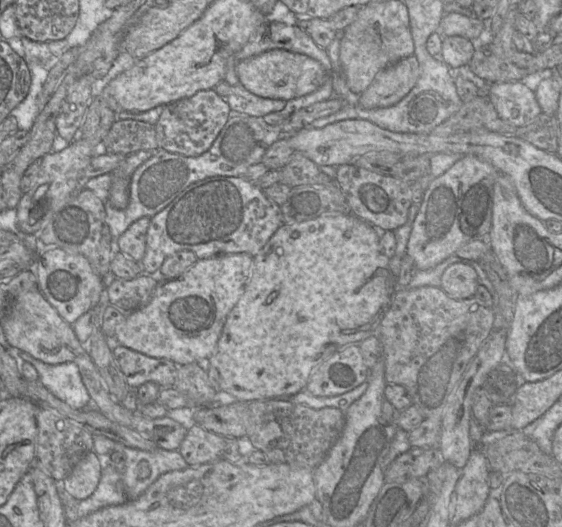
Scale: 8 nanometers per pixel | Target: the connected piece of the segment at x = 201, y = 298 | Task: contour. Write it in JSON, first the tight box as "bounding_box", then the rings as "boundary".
{"bounding_box":[114,253,253,365],"boundary":[[[247,253],[198,259],[179,277],[160,282],[146,306],[126,313],[125,321],[117,328],[114,342],[149,357],[171,360],[177,365],[206,362],[217,347],[229,312],[245,292],[253,262],[253,257]]]}

